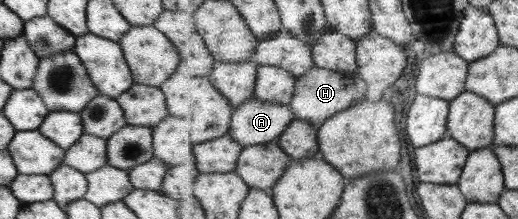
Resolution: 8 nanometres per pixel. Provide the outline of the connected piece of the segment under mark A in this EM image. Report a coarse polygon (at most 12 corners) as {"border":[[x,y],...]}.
{"border":[[253,97],[236,107],[229,134],[242,147],[277,142],[290,105]]}

